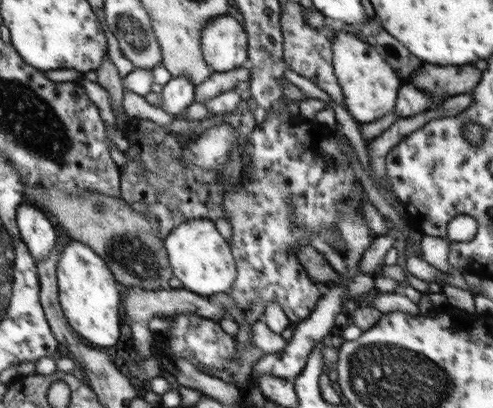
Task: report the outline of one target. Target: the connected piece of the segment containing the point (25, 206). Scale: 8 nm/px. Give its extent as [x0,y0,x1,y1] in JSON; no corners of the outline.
[18,200,59,261]

